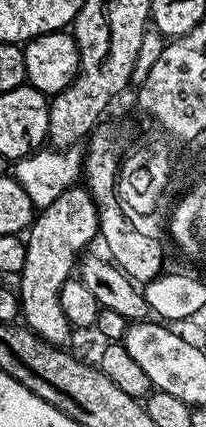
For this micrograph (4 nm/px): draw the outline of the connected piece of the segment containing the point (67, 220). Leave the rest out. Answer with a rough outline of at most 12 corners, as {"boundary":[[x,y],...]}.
{"boundary":[[83,186],[65,190],[25,233],[21,320],[70,341],[59,291],[98,236]]}

